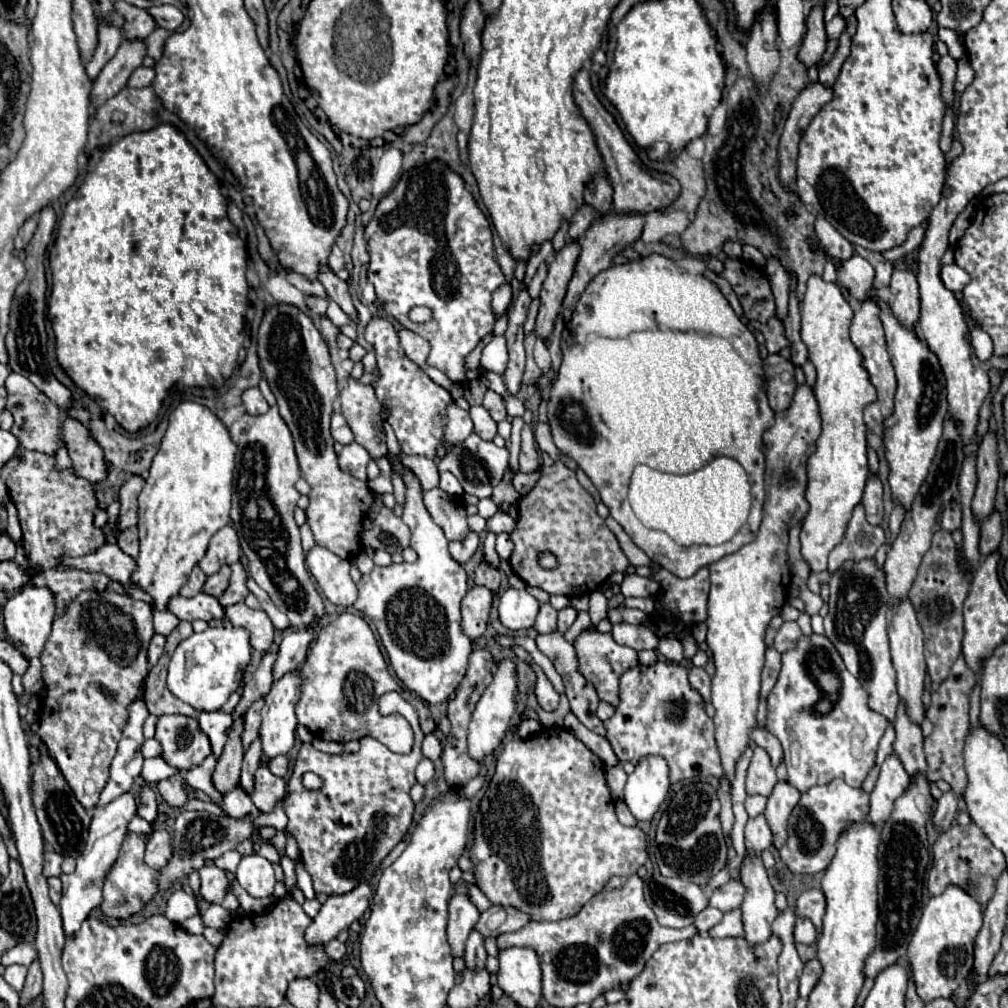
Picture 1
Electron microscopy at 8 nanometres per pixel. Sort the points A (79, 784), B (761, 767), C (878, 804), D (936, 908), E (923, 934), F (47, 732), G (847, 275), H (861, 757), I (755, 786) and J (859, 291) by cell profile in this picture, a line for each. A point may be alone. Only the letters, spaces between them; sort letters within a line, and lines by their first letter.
A F
B I
C
D E
G J
H

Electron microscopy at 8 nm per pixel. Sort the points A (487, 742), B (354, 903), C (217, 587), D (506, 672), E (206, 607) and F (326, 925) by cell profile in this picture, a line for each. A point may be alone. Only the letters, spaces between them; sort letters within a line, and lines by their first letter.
A D
B F
C
E

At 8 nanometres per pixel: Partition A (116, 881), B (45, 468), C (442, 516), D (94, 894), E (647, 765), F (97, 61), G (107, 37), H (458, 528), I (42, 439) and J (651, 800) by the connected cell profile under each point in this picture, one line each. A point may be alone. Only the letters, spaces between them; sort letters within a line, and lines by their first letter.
A
B
C H
D
E J
F G
I

